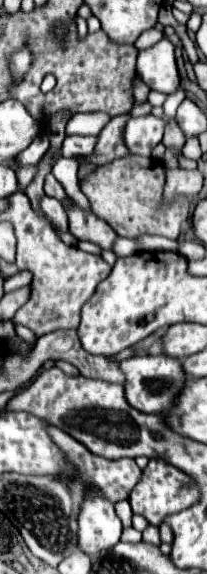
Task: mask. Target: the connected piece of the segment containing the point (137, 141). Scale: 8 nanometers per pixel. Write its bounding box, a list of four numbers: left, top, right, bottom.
[124,115,164,157]

